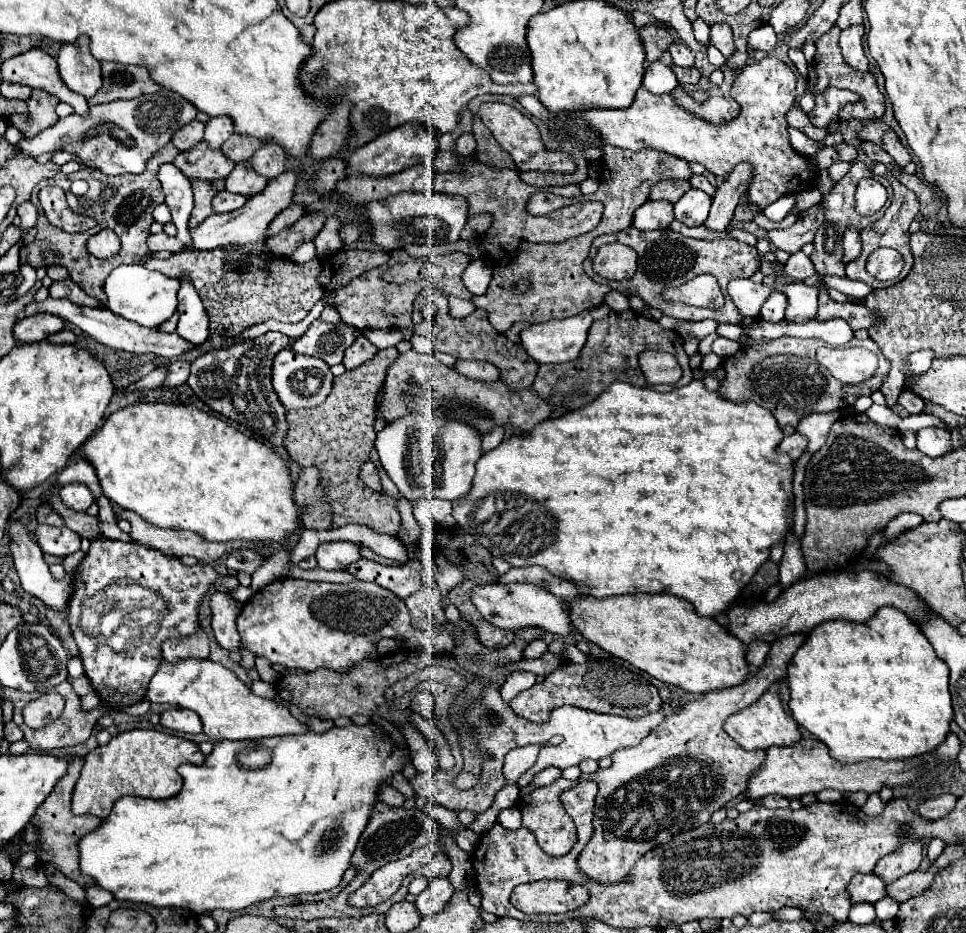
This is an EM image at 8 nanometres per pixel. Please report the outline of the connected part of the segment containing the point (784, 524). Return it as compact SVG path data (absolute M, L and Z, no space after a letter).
M692 379L690 385L672 389L670 393L638 389L634 385L616 381L604 393L600 393L598 401L586 405L586 409L576 409L576 413L564 413L558 419L548 419L530 433L512 435L510 439L502 441L500 447L484 453L476 463L476 477L470 493L454 501L454 519L462 529L466 529L466 533L474 535L474 539L486 547L490 555L502 557L514 567L546 567L552 575L574 585L598 589L600 599L630 593L666 591L690 601L698 615L716 617L730 607L730 603L750 583L758 567L768 561L770 547L784 543L792 525L792 519L788 517L788 505L792 497L794 461L786 453L778 451L782 439L784 433L768 409L762 409L752 401L734 403L714 391L708 391L700 379Z

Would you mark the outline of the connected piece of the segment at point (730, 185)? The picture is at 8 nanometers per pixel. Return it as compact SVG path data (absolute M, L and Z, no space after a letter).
M740 163L730 171L730 175L724 179L724 183L716 189L710 217L706 221L708 229L726 231L726 227L732 221L732 213L734 213L736 205L740 203L740 197L748 191L750 181L752 181L750 163Z

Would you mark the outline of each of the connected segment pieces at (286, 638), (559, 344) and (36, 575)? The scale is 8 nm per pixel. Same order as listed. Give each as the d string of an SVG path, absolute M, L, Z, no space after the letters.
M278 579L270 585L266 585L264 589L260 589L246 605L244 609L240 611L238 615L238 633L242 637L242 647L250 649L254 655L262 655L266 657L270 663L280 663L280 665L286 665L286 667L292 667L292 669L304 669L304 671L316 671L320 667L328 667L328 669L334 669L334 671L346 671L350 669L354 663L366 659L374 649L376 649L376 643L384 637L398 637L398 633L403 633L403 637L410 637L411 635L411 650L423 651L426 653L437 654L450 654L454 648L454 641L450 634L446 631L440 632L437 629L429 631L420 631L412 627L410 623L410 613L408 613L408 607L404 605L402 599L398 599L398 595L394 595L392 591L376 585L376 583L364 583L364 581L350 581L350 583L344 583L344 585L336 585L336 583L318 583L318 581L302 581L302 579Z
M604 303L600 307L582 311L570 319L562 319L562 321L548 321L548 323L540 323L540 325L530 325L528 329L524 329L520 333L520 345L524 347L524 351L536 361L536 363L566 363L566 361L574 361L574 357L578 357L578 353L582 351L582 345L586 343L586 333L590 329L590 325L596 319L602 319L610 313L612 309Z
M10 523L10 549L12 549L12 557L14 569L16 569L20 581L22 581L22 589L34 597L38 597L48 609L52 611L66 611L68 609L68 601L72 597L72 577L66 575L64 579L54 579L48 571L48 565L44 561L44 553L38 547L36 541L32 541L28 537L28 533L24 531L24 527L20 523Z

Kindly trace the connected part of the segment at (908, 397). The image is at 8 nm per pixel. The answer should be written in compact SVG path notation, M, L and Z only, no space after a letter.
M906 391L900 395L898 403L900 403L908 413L920 413L920 411L924 409L924 401L918 399L918 397L914 397L912 393L906 393Z

